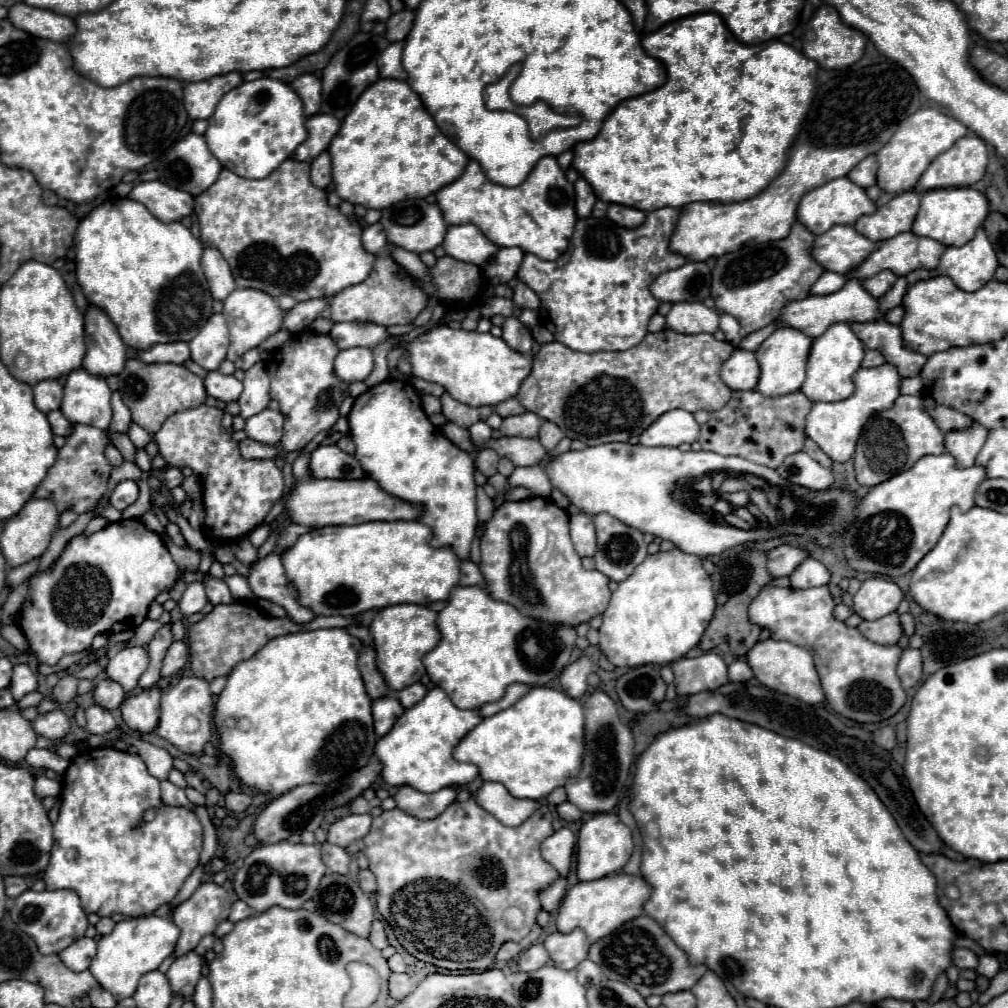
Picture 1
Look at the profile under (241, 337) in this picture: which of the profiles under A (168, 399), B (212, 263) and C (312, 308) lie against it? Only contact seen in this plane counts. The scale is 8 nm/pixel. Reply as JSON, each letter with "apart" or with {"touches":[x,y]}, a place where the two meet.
{"A":"apart","B":{"touches":[229,294]},"C":{"touches":[283,319]}}

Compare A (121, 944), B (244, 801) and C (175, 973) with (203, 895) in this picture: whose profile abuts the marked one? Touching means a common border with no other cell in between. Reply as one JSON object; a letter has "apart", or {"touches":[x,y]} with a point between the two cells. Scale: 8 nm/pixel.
{"A":{"touches":[179,932]},"B":"apart","C":{"touches":[184,953]}}

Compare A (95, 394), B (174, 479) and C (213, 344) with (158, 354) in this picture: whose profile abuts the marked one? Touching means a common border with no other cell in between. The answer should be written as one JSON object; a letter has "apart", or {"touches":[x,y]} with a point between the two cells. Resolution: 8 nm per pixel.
{"A":"apart","B":"apart","C":{"touches":[189,351]}}

